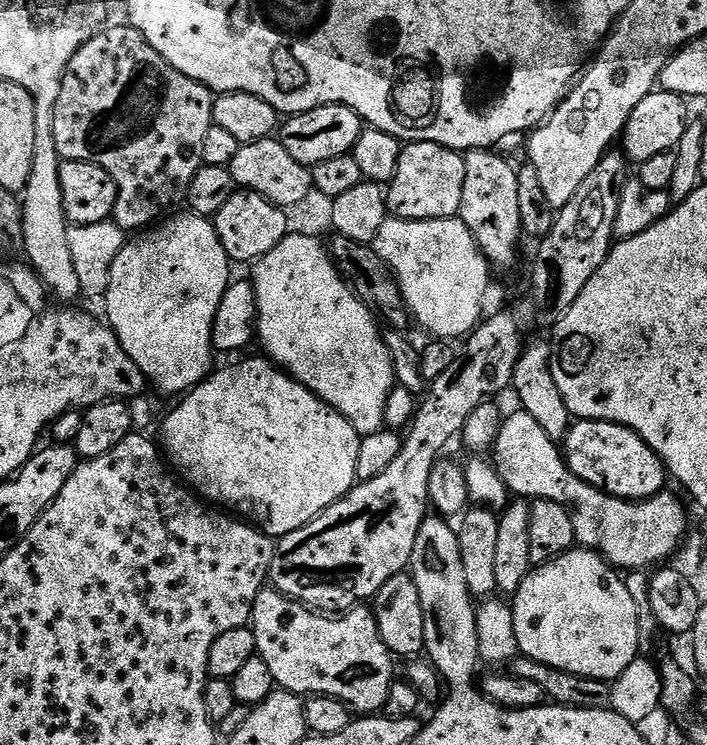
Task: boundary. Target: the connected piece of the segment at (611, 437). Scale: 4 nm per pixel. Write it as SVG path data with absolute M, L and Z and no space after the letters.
M576 420L571 425L567 436L562 441L562 451L567 459L568 468L578 478L582 478L587 484L594 484L597 488L609 492L612 496L618 496L622 500L643 502L651 496L657 496L665 491L670 473L665 467L660 455L654 451L633 428L625 424L615 424L609 420Z

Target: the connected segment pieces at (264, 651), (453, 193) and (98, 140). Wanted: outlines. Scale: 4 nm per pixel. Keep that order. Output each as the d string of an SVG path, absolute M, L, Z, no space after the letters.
M266 586L254 602L250 627L256 639L256 651L270 666L270 674L285 692L294 692L301 698L333 696L347 704L356 714L376 714L383 709L396 675L392 652L380 637L375 611L357 606L333 618L317 614L313 609L299 604L289 596Z
M414 140L400 149L398 170L387 185L388 210L398 220L437 220L455 217L460 211L462 186L466 182L464 156L434 142Z
M121 22L117 28L105 27L104 31L99 32L94 38L90 38L90 42L86 42L86 46L82 46L78 50L78 54L74 54L74 58L64 71L62 90L58 94L58 102L54 106L54 146L58 146L61 161L81 160L102 166L102 170L106 170L106 174L110 174L110 178L114 178L116 202L117 205L122 206L122 210L115 213L115 223L121 226L133 224L136 230L144 230L155 225L161 218L167 217L175 209L172 208L175 204L183 205L185 203L188 187L194 174L198 174L198 170L204 167L203 146L206 134L209 133L213 125L213 99L214 93L211 88L194 82L194 78L186 78L186 74L174 70L174 66L170 66L170 62L166 62L166 58L162 58L162 54L158 54L158 50L154 50L154 46L150 46L150 42L146 42L146 38L137 28Z

